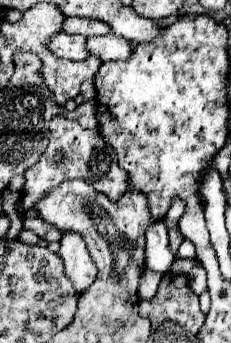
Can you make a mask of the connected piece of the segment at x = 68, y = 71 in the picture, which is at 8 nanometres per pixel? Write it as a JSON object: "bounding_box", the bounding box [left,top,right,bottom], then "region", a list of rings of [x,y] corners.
{"bounding_box":[46,52,100,106],"region":[[[50,52],[50,58],[46,58],[46,64],[50,64],[50,84],[56,102],[62,106],[66,100],[76,98],[80,94],[80,86],[84,80],[94,80],[96,70],[100,68],[100,58],[92,56],[82,62],[72,62],[64,58],[56,58]]]}

